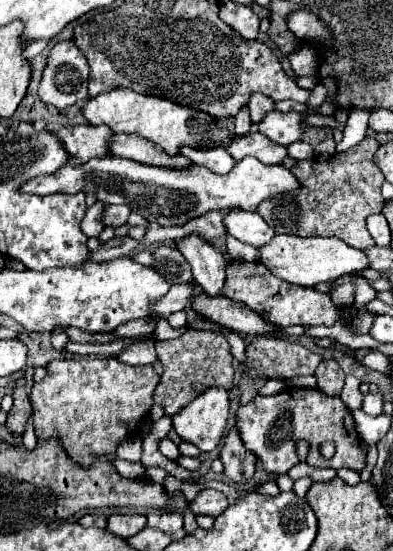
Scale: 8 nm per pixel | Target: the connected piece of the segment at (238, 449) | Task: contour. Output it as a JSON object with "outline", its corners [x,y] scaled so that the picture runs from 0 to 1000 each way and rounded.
{"outline":[[[595,773],[575,795],[570,795],[570,809],[560,817],[560,835],[570,842],[570,860],[585,875],[601,878],[626,878],[641,871],[646,864],[646,842],[651,842],[651,828],[636,824],[611,795],[606,777]]]}

